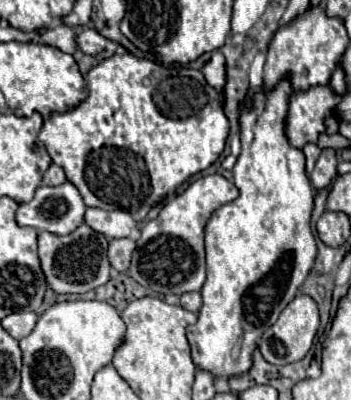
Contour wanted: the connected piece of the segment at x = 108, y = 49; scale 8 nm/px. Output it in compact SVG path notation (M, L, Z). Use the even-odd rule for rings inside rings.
M83 26L83 28L75 28L75 42L77 42L77 48L85 54L91 54L95 56L97 60L105 60L109 56L115 54L115 48L117 44L103 38L97 30L89 28L89 26Z

